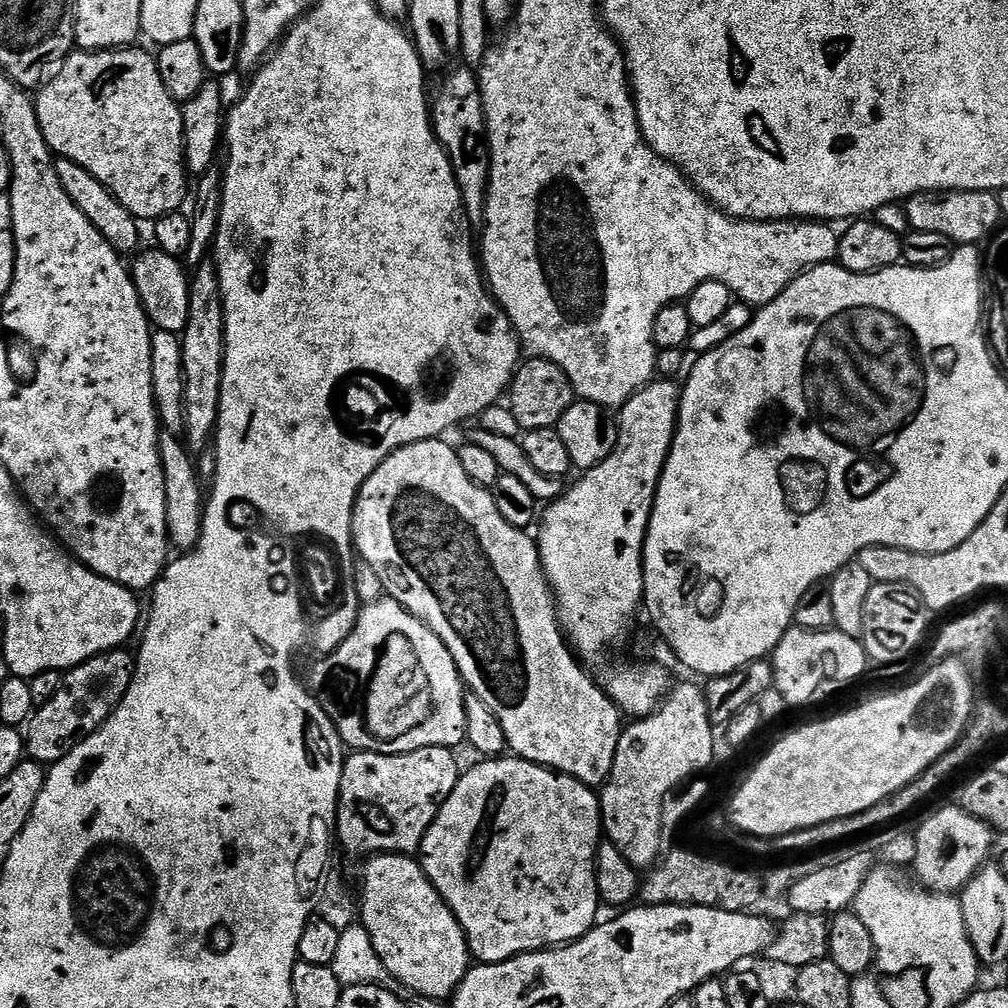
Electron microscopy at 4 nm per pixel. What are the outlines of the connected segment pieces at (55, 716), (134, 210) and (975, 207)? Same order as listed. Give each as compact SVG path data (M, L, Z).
M128 650L92 656L86 663L64 672L64 684L58 694L54 694L50 702L39 705L26 725L26 752L31 759L45 766L57 764L112 717L113 710L122 702L132 681L134 656L131 651L124 651Z
M125 46L103 52L73 51L72 55L64 61L59 71L35 93L34 103L40 129L53 153L57 157L65 156L63 158L65 161L76 163L88 169L90 175L98 178L98 182L102 182L102 186L106 186L106 190L110 190L114 194L114 198L118 198L118 202L122 202L122 206L126 206L128 213L135 216L137 221L145 222L144 220L149 220L149 222L155 222L160 217L171 212L181 211L185 207L183 205L184 195L188 192L190 173L186 167L184 157L184 114L181 105L166 90L166 86L162 82L162 74L156 65L156 56L153 53L143 52L140 46Z
M920 192L907 200L906 207L911 231L946 234L956 246L979 245L979 240L987 241L1001 227L1002 211L996 192Z

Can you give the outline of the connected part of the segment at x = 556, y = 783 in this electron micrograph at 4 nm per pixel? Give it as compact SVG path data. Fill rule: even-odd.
M484 758L480 763L473 764L469 772L463 773L460 780L454 786L454 790L446 798L444 805L440 807L440 812L434 818L434 822L429 826L424 840L420 843L420 850L418 859L424 866L424 873L430 878L432 885L438 890L438 894L443 900L448 903L448 909L456 916L457 922L462 926L465 936L468 938L469 953L481 964L500 964L504 960L512 960L516 956L520 956L523 952L543 952L549 948L571 944L573 940L581 940L590 929L595 928L598 923L600 908L602 909L602 901L600 898L600 891L596 885L596 852L602 843L602 821L600 819L600 797L589 785L584 784L581 780L574 779L573 776L565 776L553 769L544 768L540 764L532 764L528 760L521 760L519 758Z

